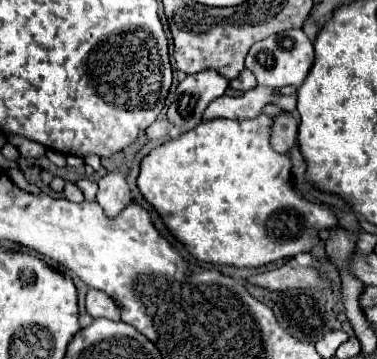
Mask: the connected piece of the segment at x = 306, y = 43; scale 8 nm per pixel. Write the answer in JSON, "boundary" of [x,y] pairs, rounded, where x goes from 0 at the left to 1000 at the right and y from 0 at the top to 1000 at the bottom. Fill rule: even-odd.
{"boundary":[[[804,84],[740,89],[740,95],[724,95],[682,123],[671,123],[655,150],[650,184],[676,206],[687,240],[708,240],[708,245],[782,240],[782,245],[793,245],[830,184],[830,123]]]}

